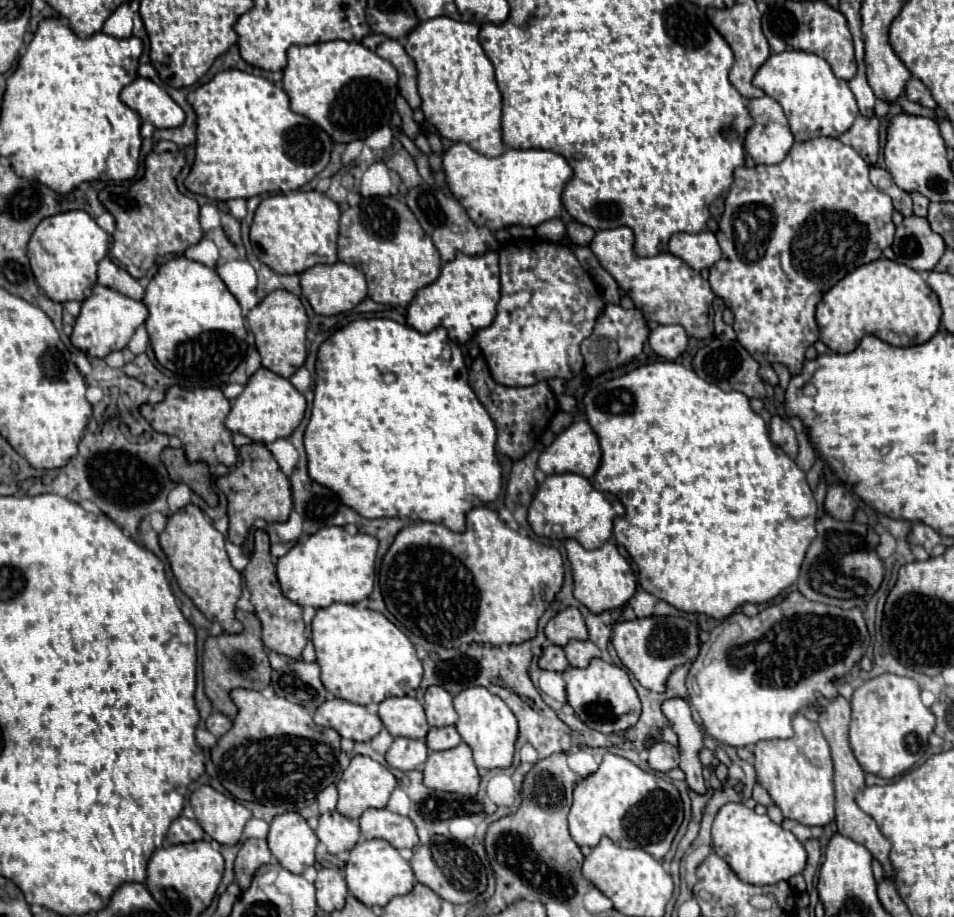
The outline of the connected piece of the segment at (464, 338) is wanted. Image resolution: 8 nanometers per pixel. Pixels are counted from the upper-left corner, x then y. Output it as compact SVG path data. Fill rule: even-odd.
M495 251L477 257L457 255L441 267L441 275L433 283L415 293L415 299L407 307L407 325L419 333L429 333L441 325L449 331L453 343L467 343L477 329L489 327L495 319L499 289L499 255Z

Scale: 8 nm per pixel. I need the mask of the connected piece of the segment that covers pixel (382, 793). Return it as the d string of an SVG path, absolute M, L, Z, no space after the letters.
M355 755L349 763L349 767L343 771L341 779L337 781L337 791L339 791L339 803L337 803L337 811L349 819L359 819L361 813L365 809L371 809L371 807L385 807L387 801L389 801L389 795L391 791L397 787L397 779L395 775L383 767L381 763L373 761L371 757L365 757L365 755Z

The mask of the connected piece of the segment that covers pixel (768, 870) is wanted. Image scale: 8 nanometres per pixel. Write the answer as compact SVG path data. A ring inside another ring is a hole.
M743 803L723 805L713 821L711 833L713 851L727 861L727 865L743 883L773 885L801 873L807 865L807 853L803 849L803 843L799 843L793 833L773 823L767 815L757 815Z

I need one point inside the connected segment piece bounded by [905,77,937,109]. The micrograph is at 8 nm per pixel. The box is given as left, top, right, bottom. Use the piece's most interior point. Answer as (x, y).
(915, 91)

